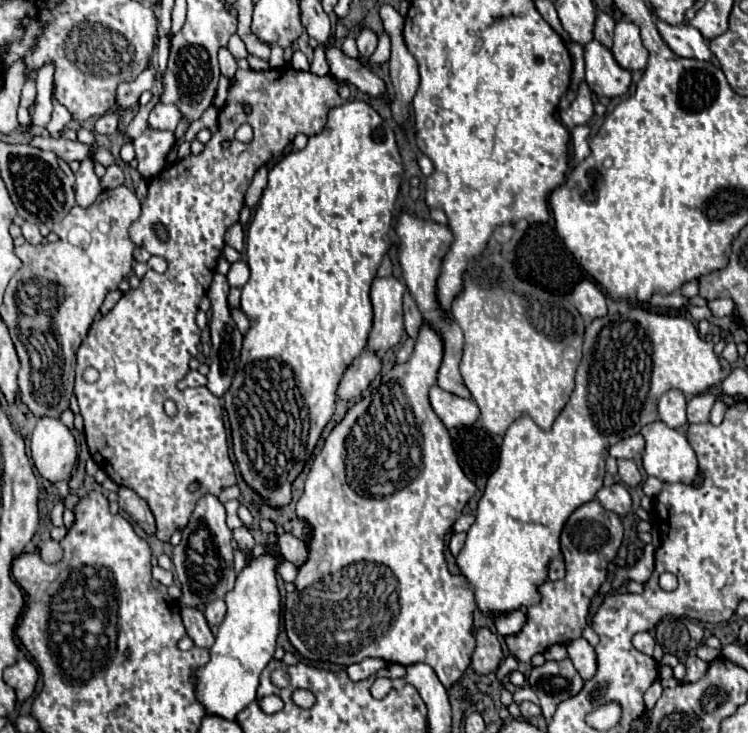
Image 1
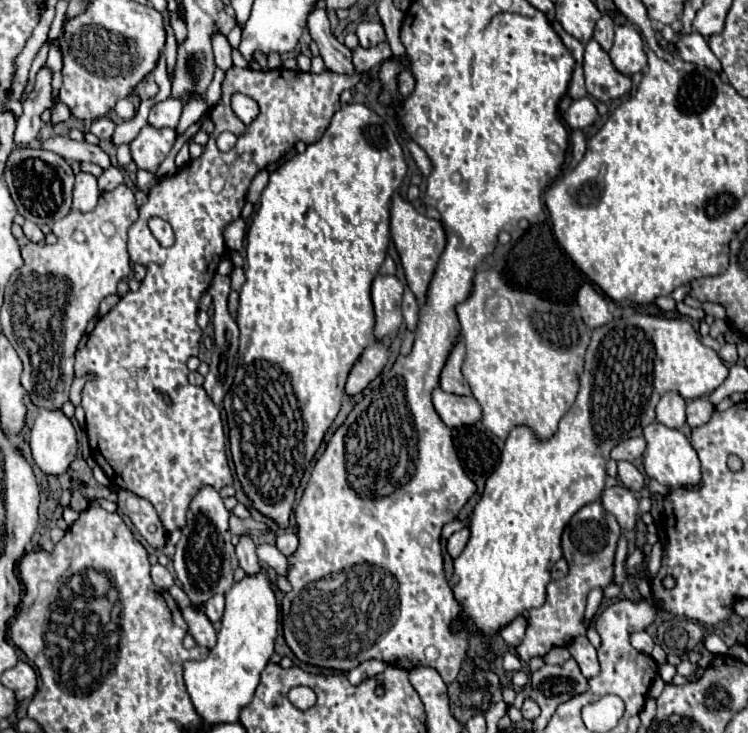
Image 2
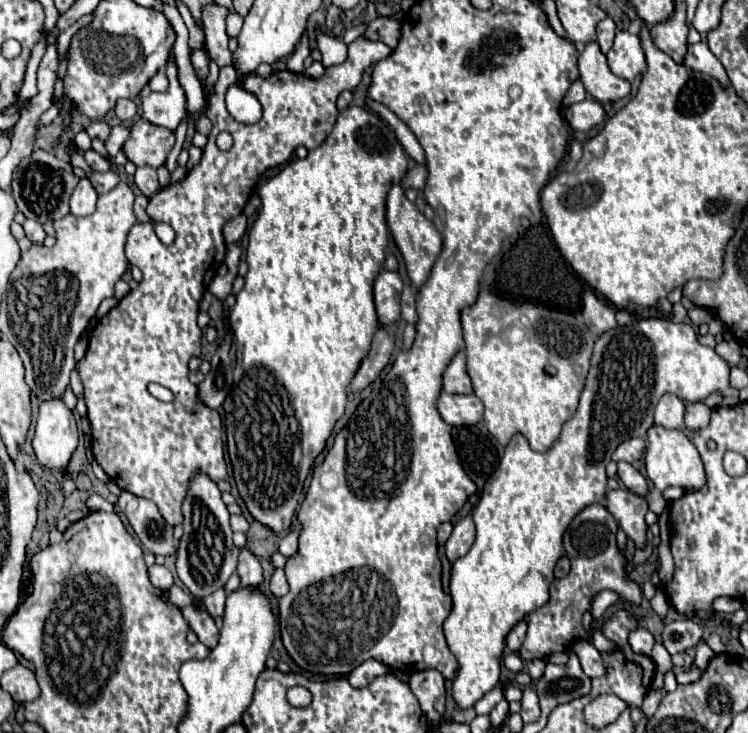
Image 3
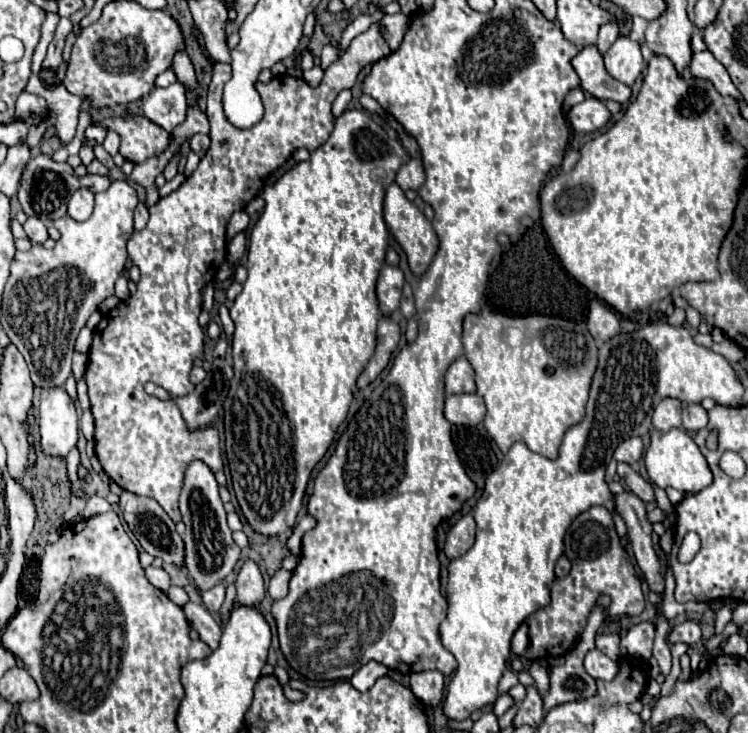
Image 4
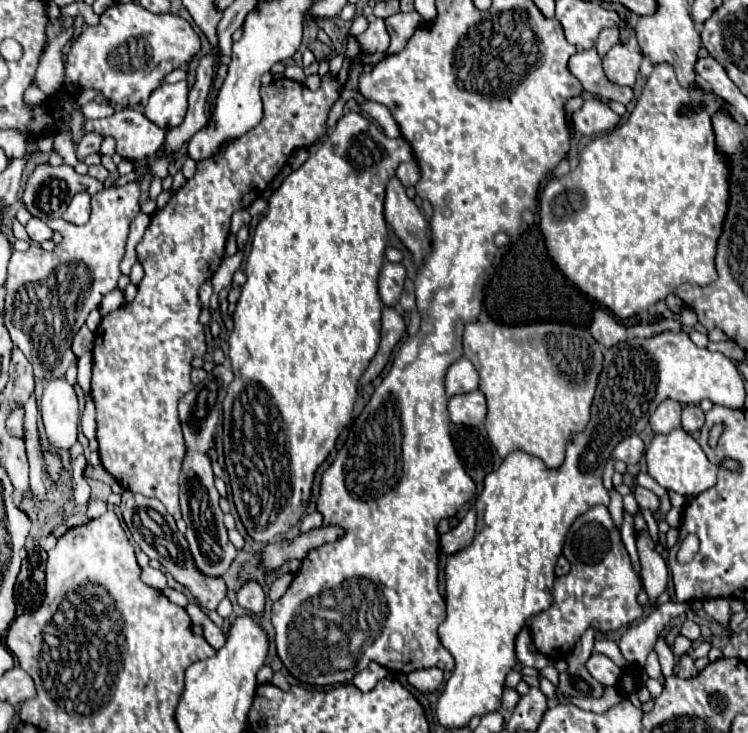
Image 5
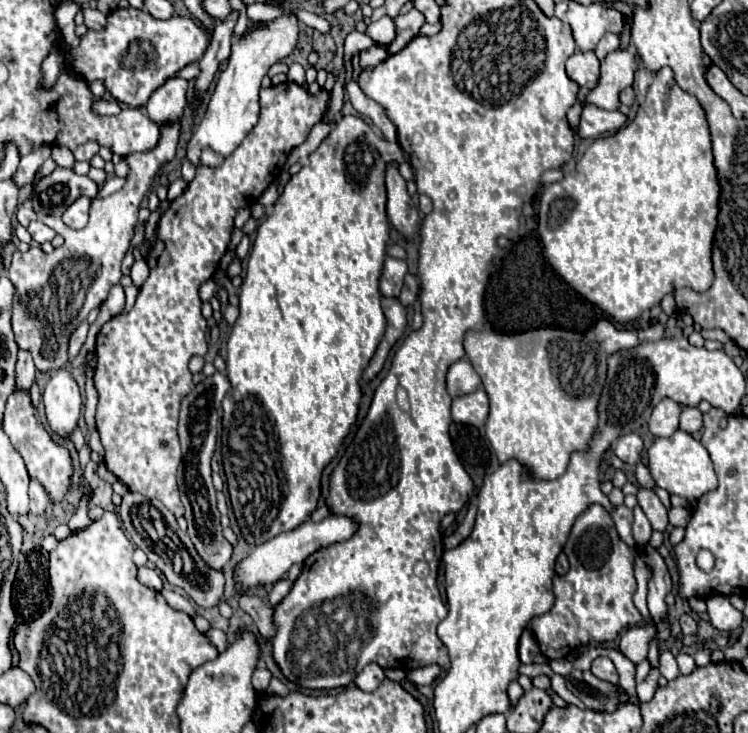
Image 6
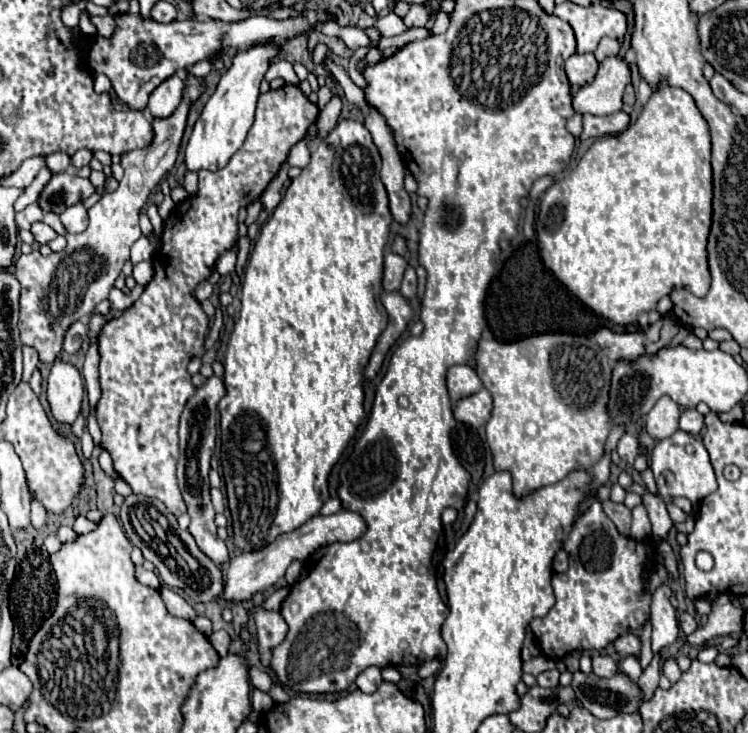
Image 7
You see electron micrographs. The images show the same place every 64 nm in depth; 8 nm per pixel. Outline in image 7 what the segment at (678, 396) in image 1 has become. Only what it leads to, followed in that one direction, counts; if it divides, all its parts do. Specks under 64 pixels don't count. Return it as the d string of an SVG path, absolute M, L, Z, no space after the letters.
M662 396L646 416L646 430L654 440L670 438L678 430L678 418L680 406L670 396Z

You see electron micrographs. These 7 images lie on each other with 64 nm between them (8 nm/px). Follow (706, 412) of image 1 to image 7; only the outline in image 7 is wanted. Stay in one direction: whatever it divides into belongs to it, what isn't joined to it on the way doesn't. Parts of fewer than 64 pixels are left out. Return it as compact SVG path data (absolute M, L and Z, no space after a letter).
M688 408L688 410L682 412L682 416L680 416L680 430L688 432L688 434L700 434L702 426L704 426L704 416L698 410Z

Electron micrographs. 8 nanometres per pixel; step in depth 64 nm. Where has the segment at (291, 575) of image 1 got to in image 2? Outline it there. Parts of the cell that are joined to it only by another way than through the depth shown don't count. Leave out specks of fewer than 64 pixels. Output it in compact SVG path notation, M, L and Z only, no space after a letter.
M261 544L256 549L257 557L260 564L268 564L277 574L286 576L287 557L284 556L275 545Z

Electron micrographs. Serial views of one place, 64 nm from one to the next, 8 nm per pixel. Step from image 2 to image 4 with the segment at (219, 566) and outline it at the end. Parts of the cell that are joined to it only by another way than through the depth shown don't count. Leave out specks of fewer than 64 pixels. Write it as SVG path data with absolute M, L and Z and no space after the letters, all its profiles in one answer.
M196 460L188 466L186 478L184 478L184 488L180 494L180 512L182 512L182 522L186 524L184 532L184 568L186 576L192 582L192 586L198 592L214 588L214 584L220 584L236 566L240 558L240 548L232 540L232 530L226 524L226 510L224 504L218 496L218 484L210 468Z

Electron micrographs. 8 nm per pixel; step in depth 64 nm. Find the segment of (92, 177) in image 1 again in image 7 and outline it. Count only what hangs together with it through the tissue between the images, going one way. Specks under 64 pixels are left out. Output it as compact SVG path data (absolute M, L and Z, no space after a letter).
M78 202L70 208L66 208L60 214L60 220L62 220L62 224L66 226L68 232L84 232L86 226L88 226L88 212L86 212L84 202Z

